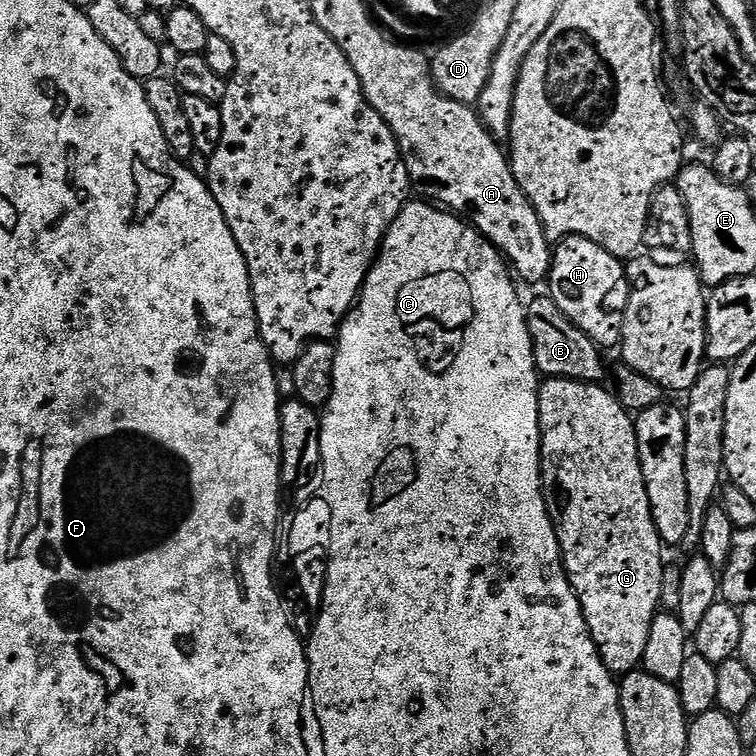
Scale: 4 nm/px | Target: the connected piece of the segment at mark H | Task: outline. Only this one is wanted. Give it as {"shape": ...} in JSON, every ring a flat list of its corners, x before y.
{"shape":[[568,236,555,245,552,254,552,265,548,271,546,287,551,303,567,320,576,327,600,342,608,332,608,316,604,313,604,303,608,295,616,288,620,276,622,280,622,264,602,246,590,242,585,236]]}

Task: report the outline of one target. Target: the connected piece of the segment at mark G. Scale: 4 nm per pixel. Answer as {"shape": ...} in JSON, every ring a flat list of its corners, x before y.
{"shape":[[548,378,539,385,539,412,540,412,540,482,544,494,544,505,552,518,552,525,556,528,556,540,560,544,560,558,564,566,564,575,567,576,572,591,580,600,580,613,584,616,588,634,600,654,600,661,613,674,627,674,641,667,646,648,646,638,650,634,652,620,658,615,656,608,656,588,652,585,652,575,656,572,656,555,662,549,662,541,656,532,652,521,652,512,648,508,648,495,644,486,644,479,640,470,640,459,636,446,636,429,633,417,625,410,615,395,608,392,599,383,586,384,583,380,558,380]]}

